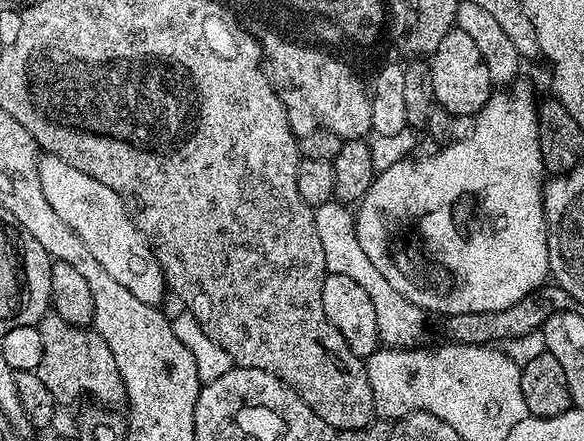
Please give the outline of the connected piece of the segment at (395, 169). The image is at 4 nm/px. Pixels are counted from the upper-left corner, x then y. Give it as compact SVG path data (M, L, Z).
M515 82L509 89L498 89L491 94L489 101L478 112L475 129L468 137L447 143L438 151L439 155L422 155L419 159L407 157L394 163L390 169L377 172L368 193L364 193L364 197L357 204L354 228L368 261L372 261L376 269L380 269L386 287L392 289L394 295L404 296L427 313L435 311L436 314L442 315L441 317L449 317L460 313L488 313L496 309L508 309L508 305L516 305L516 301L535 294L538 288L547 282L550 275L548 231L546 215L542 211L542 193L548 172L540 153L539 104L534 103L533 89L522 82Z

